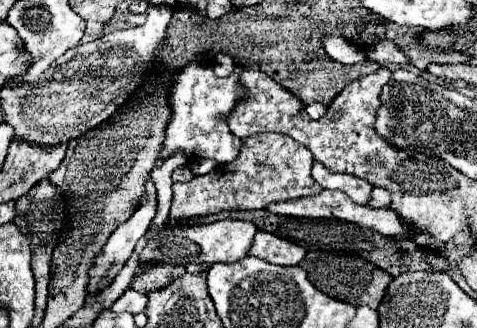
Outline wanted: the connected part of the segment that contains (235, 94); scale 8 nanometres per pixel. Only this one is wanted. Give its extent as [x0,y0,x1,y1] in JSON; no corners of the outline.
[160,63,246,163]

